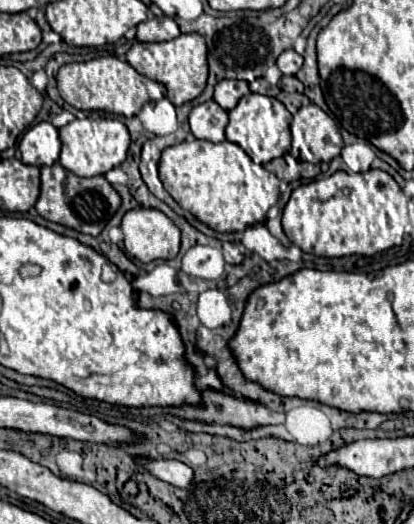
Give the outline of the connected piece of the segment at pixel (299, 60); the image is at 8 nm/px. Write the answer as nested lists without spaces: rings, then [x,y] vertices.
[[[285,50],[279,58],[277,58],[277,66],[283,74],[287,76],[293,76],[297,74],[297,70],[303,66],[303,56],[297,54],[295,50]]]

